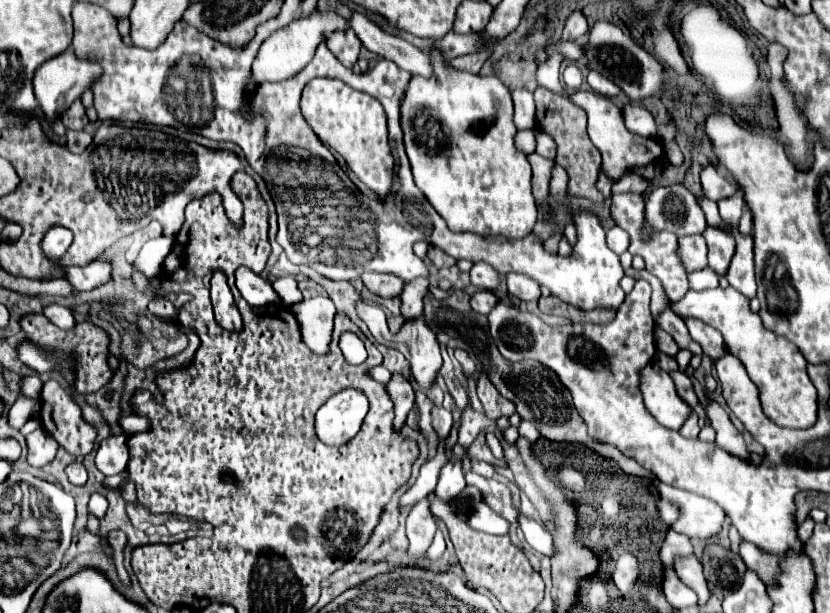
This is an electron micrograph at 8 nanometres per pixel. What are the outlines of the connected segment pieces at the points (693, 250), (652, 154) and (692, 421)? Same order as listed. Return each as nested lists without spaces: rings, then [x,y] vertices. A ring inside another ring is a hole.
[[[686,235],[678,239],[678,257],[686,269],[686,273],[700,271],[708,263],[704,263],[704,237],[702,235]]]
[[[576,91],[570,95],[570,101],[582,107],[588,115],[588,135],[596,149],[602,153],[602,173],[616,183],[622,175],[626,175],[634,167],[646,167],[650,163],[660,163],[664,159],[664,145],[658,137],[640,137],[630,133],[624,125],[622,109],[608,97],[592,93],[592,91]]]
[[[690,413],[688,421],[682,425],[680,433],[682,433],[684,437],[698,437],[698,433],[700,433],[700,427],[698,427],[698,417],[696,417],[696,413]]]

